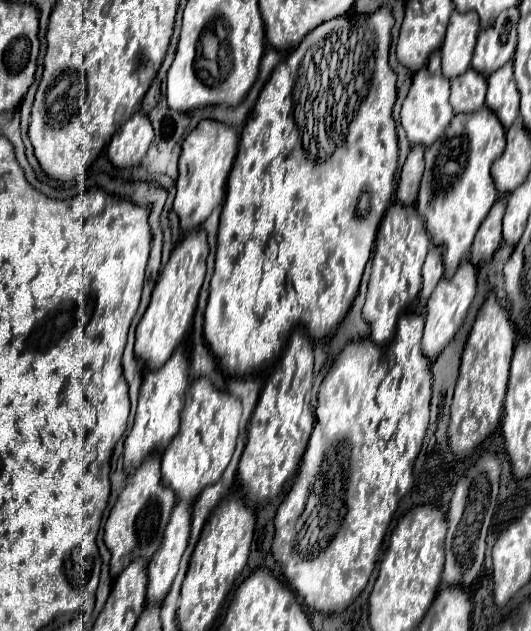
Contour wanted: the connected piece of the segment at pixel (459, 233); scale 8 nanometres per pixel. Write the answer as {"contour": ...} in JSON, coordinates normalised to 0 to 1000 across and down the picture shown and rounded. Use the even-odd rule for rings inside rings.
{"contour":[[[910,168],[887,184],[857,181],[838,212],[800,235],[800,269],[812,276],[812,288],[793,288],[785,336],[800,349],[815,387],[838,393],[838,437],[853,437],[868,412],[883,406],[895,368],[940,314],[925,282],[925,260],[947,244],[951,228],[947,197],[921,168]]]}

